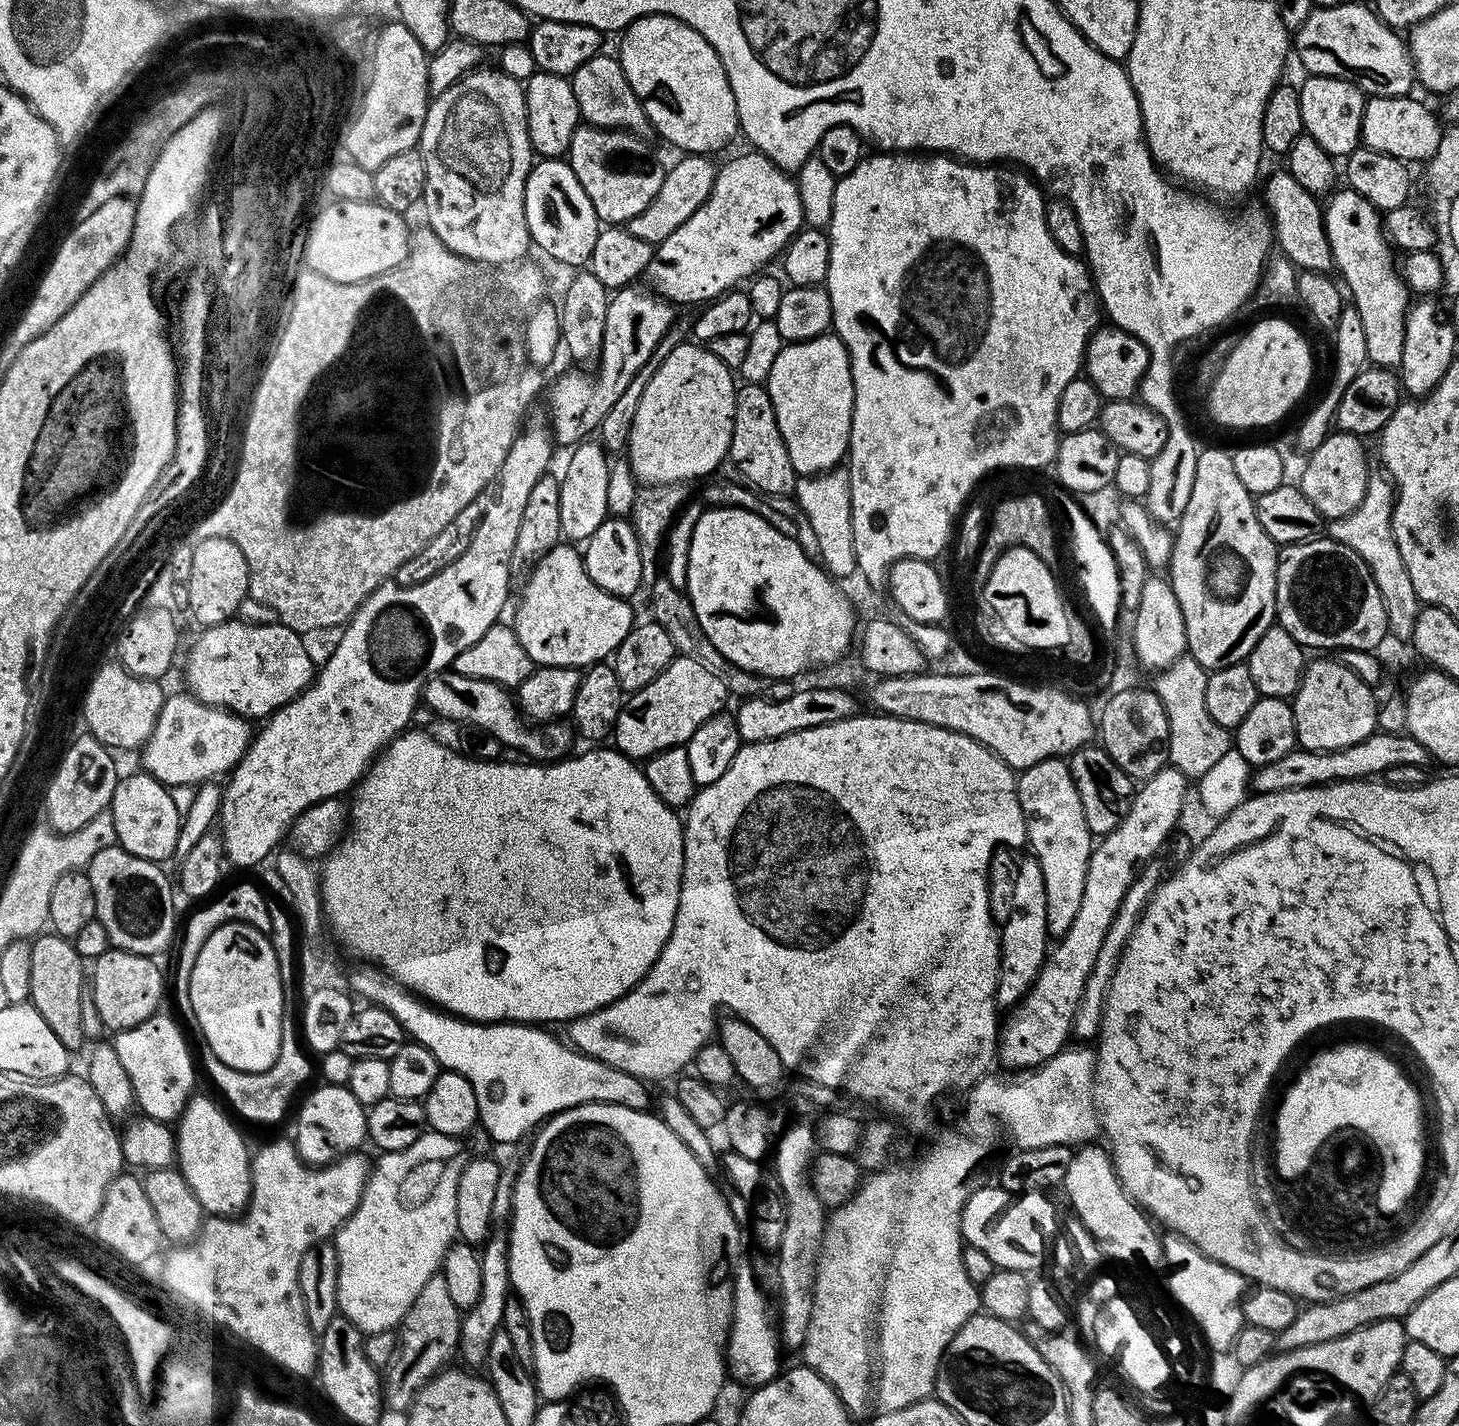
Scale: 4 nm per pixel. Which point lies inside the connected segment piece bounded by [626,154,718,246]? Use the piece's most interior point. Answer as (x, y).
(688, 184)

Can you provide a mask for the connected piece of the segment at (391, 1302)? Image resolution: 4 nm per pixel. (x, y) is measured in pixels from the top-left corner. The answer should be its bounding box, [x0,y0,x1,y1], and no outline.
[334,1130,466,1334]

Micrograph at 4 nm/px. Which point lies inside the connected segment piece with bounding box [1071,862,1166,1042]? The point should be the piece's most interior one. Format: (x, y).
(1088, 1018)

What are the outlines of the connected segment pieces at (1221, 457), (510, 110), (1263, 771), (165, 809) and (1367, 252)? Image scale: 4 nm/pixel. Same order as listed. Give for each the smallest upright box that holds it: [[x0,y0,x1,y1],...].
[[1168,448,1279,670],[418,66,534,266],[1250,730,1429,794],[110,770,182,862],[1322,186,1410,369]]

